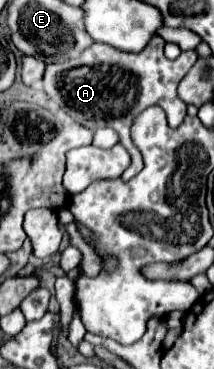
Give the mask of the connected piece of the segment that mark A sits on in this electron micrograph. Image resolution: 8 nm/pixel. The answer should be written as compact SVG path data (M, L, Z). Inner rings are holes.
M154 36L142 52L124 52L114 46L94 44L80 60L50 64L44 74L44 90L82 126L92 130L108 126L120 134L120 142L132 156L132 164L122 174L122 180L128 182L142 170L142 154L130 138L134 118L148 106L160 106L168 116L168 126L180 126L186 118L187 105L176 96L176 88L196 60L196 50L186 50L178 56L178 60L168 60L164 56L164 38L160 36Z

